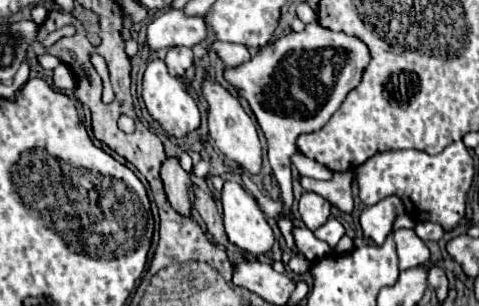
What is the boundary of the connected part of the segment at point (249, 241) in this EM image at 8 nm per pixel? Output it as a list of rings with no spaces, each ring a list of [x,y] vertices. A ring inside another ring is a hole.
[[[225,181],[221,189],[221,203],[225,233],[231,243],[251,255],[267,253],[273,247],[273,229],[269,227],[257,201],[249,197],[239,183]]]

